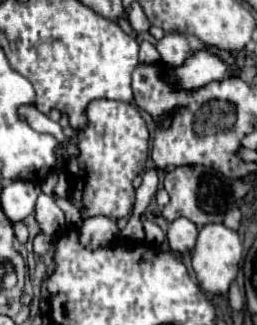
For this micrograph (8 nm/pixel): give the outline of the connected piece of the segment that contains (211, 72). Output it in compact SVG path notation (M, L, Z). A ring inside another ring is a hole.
M199 50L179 68L169 68L165 72L167 80L177 88L201 88L213 80L223 80L227 76L237 76L241 68L235 62L225 62L209 50Z

